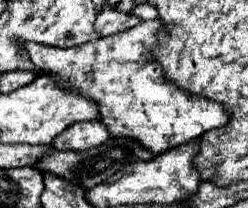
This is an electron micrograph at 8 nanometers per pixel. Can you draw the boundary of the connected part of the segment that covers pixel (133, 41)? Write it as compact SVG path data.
M157 19L155 21L141 21L139 25L127 29L119 35L101 37L101 41L91 41L91 43L79 45L79 47L61 49L61 47L49 47L49 45L41 45L41 43L29 43L23 47L25 47L25 51L29 51L31 63L41 73L51 77L63 89L77 91L77 93L81 93L81 95L85 95L97 103L101 121L105 123L111 137L133 139L143 149L147 149L149 153L159 155L167 149L183 145L185 141L197 139L199 135L203 135L209 129L223 127L229 119L225 109L221 109L221 105L217 105L215 101L209 101L209 99L203 99L197 95L185 95L185 91L179 91L173 83L167 83L163 79L161 67L157 67L157 61L151 59L151 49L157 41L159 27L161 25Z

